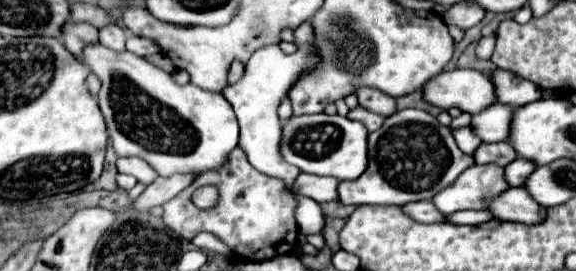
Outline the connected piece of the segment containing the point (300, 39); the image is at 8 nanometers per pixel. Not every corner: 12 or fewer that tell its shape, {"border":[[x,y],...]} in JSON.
{"border":[[305,21],[293,31],[297,47],[313,41],[313,27]]}

